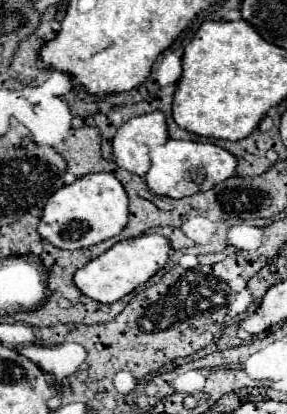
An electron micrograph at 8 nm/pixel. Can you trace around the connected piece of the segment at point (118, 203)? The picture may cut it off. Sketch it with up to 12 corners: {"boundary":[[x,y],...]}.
{"boundary":[[86,174],[44,206],[38,234],[64,250],[118,236],[128,194]]}

